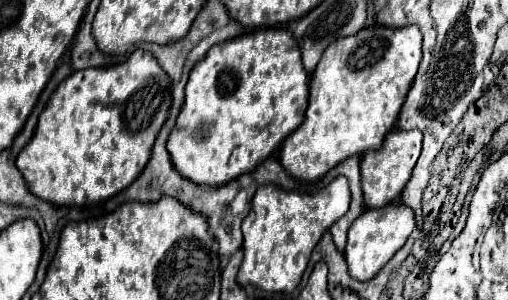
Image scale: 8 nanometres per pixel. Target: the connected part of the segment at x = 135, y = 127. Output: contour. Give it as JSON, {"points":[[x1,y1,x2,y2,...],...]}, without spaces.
{"points":[[135,50,127,62,111,68,85,68,73,72,53,92,47,108,39,116,37,130,31,142,17,156,17,168,21,170,29,190,55,206,69,204,95,204,107,200,125,190,145,168,153,142,167,118,171,106,171,78,163,74,163,68,149,52]]}

